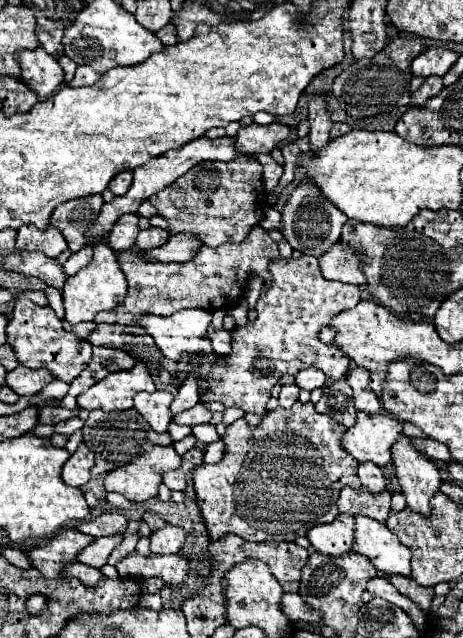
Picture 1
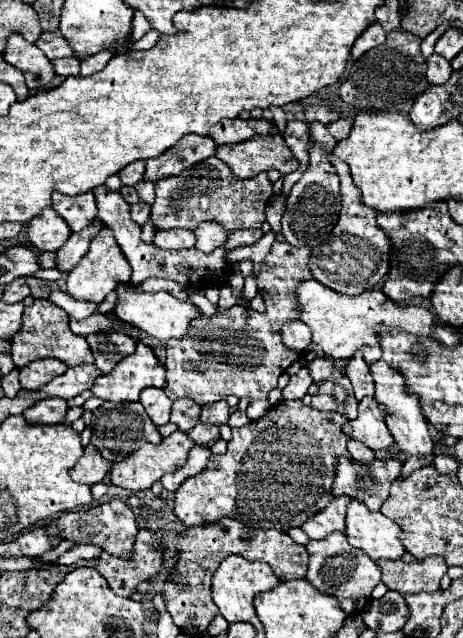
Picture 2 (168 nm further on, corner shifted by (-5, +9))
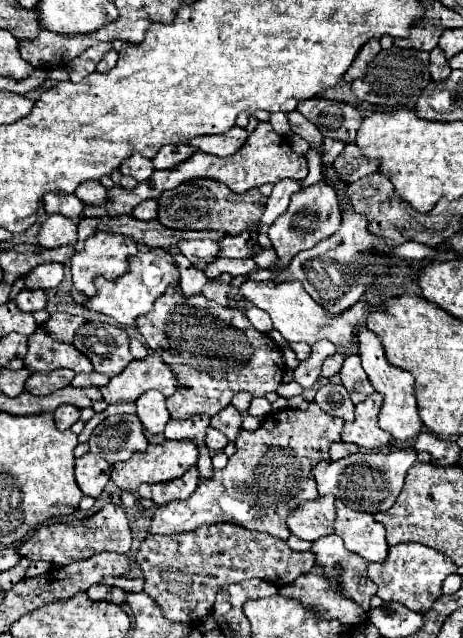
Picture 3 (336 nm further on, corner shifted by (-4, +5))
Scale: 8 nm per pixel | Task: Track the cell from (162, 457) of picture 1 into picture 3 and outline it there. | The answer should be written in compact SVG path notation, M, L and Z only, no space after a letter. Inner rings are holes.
M180 439L180 441L164 441L162 445L148 445L144 453L132 455L128 461L120 461L112 467L112 481L124 489L124 491L136 491L142 483L154 485L164 483L182 477L190 467L194 467L198 461L198 447L192 439Z

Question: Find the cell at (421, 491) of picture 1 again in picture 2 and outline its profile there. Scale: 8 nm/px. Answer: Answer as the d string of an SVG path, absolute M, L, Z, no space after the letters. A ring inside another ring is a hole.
M383 359L377 361L373 367L371 367L371 375L373 375L373 381L375 381L375 399L385 405L387 409L387 427L395 439L395 445L399 447L399 451L403 451L407 457L419 457L419 459L433 459L433 441L431 441L431 435L429 435L429 429L427 429L427 423L425 423L425 417L421 413L421 407L419 407L419 401L413 393L409 393L405 389L405 381L403 377L393 371Z

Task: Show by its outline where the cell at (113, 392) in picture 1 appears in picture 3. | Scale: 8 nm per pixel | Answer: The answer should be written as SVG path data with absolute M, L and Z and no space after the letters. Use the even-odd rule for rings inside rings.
M148 355L142 361L132 361L122 373L114 375L108 385L100 387L106 403L136 401L150 389L160 391L164 397L170 397L176 391L176 375L160 355Z

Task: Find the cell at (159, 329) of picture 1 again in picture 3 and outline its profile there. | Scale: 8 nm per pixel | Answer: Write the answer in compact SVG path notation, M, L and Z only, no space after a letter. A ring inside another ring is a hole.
M158 247L148 253L138 253L136 257L132 257L130 267L122 277L118 277L114 281L106 281L104 277L98 277L96 279L96 295L88 297L84 307L104 313L120 325L134 327L136 319L142 313L150 313L154 307L154 301L166 291L168 285L176 283L178 279L180 279L180 273L178 273L178 267L172 263L172 255L166 249Z

